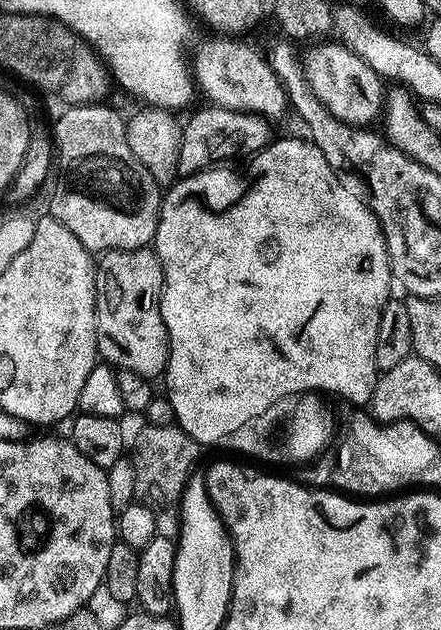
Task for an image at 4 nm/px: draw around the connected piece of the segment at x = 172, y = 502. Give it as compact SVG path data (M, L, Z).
M141 424L136 433L136 442L130 445L130 460L134 469L135 500L155 513L154 527L158 537L176 539L180 536L180 500L188 479L197 468L202 446L179 425L154 427Z

